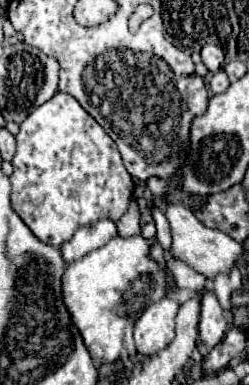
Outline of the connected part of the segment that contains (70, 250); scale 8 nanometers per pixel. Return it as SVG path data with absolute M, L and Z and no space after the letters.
M104 219L94 225L86 225L78 229L76 235L60 247L60 251L64 261L72 263L82 259L90 251L104 247L112 237L116 237L116 223L112 219Z

